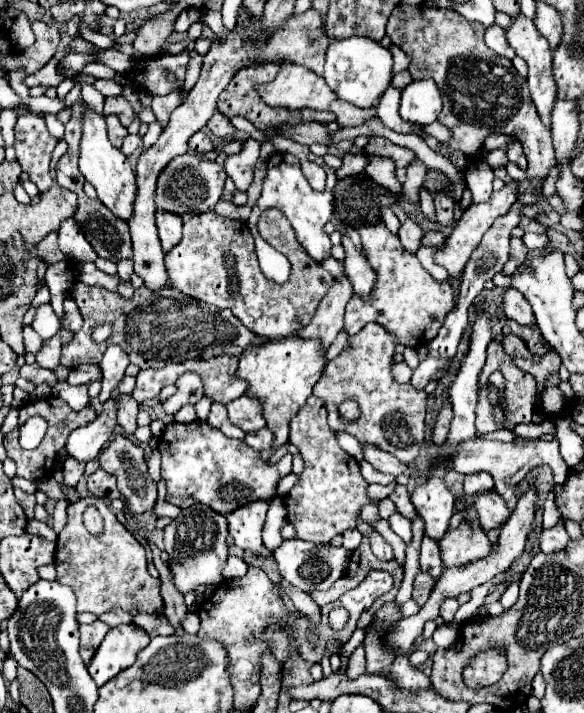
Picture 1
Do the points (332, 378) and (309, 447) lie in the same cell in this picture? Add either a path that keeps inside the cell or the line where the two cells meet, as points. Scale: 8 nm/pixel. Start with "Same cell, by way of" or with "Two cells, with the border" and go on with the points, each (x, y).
Two cells, with the border (313, 395), (316, 395), (318, 396), (318, 398), (324, 400), (325, 407), (327, 408), (327, 421), (329, 427), (333, 431), (335, 431)

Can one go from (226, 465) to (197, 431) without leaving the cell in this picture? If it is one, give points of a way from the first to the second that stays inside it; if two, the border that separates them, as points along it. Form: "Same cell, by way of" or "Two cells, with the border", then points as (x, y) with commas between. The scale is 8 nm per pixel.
Same cell, by way of (214, 447), (202, 440)

